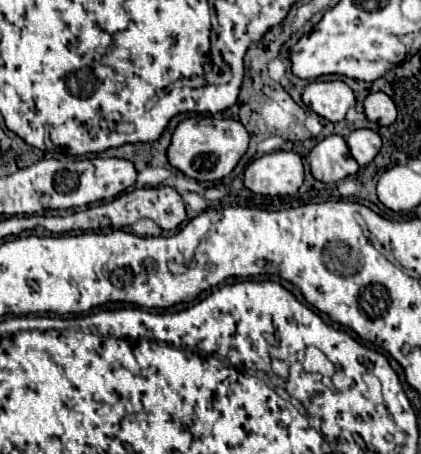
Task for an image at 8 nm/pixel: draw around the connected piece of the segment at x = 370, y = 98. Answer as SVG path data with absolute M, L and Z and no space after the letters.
M369 93L363 101L363 107L367 119L379 125L391 125L397 117L397 107L385 93Z

